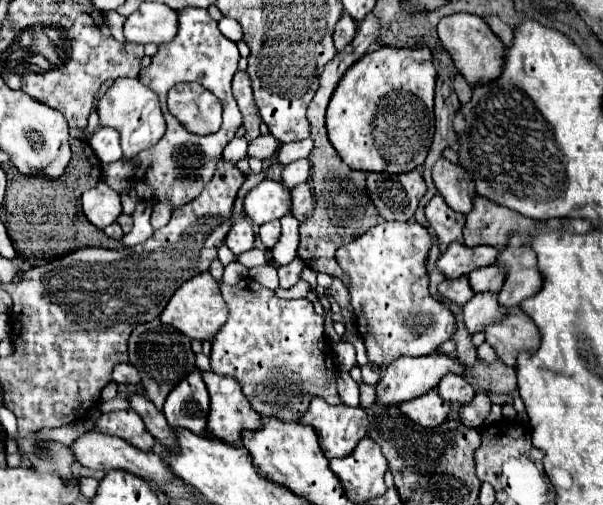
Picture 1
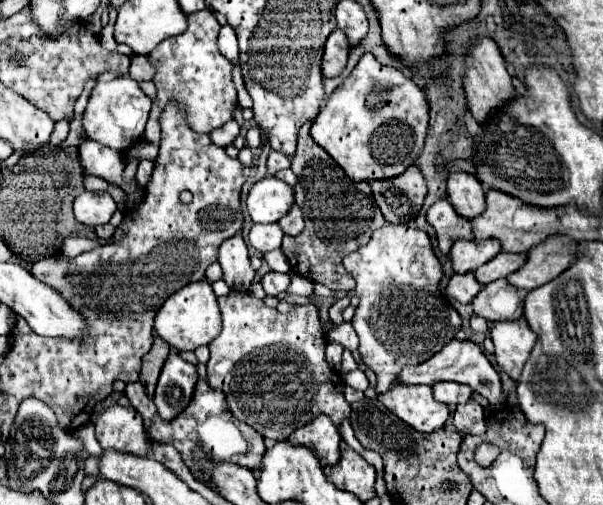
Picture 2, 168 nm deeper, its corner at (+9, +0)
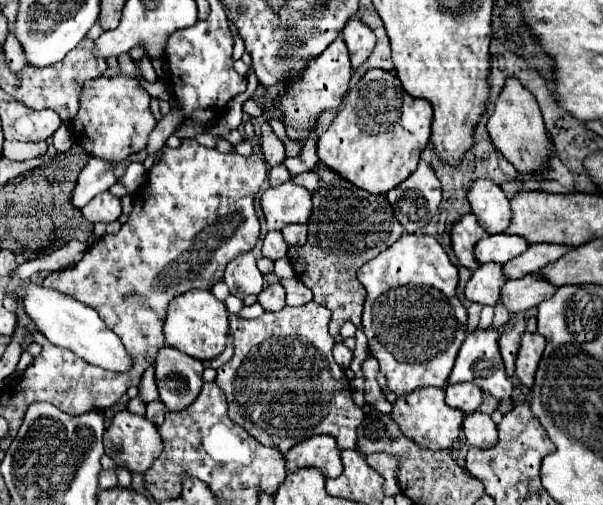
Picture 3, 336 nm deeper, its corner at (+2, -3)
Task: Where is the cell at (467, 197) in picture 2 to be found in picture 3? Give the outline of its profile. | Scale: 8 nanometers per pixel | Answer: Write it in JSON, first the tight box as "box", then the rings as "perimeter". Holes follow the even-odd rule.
{"box":[467,179,511,233],"perimeter":[[[477,179],[467,191],[471,213],[477,217],[479,225],[489,233],[503,233],[511,221],[509,199],[495,181]]]}

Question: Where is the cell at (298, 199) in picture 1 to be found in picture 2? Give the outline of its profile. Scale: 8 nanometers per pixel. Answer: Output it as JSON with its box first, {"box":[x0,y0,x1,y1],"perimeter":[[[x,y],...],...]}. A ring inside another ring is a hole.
{"box":[278,204,304,236],"perimeter":[[[294,204],[294,208],[278,222],[282,232],[288,234],[288,236],[298,236],[302,230],[304,230],[304,220],[302,220],[302,212],[300,208]]]}

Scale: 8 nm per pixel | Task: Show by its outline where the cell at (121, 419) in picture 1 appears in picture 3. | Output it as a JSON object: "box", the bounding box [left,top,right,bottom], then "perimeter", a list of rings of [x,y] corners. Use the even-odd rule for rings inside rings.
{"box":[103,411,163,473],"perimeter":[[[119,411],[113,417],[109,429],[105,429],[103,445],[105,445],[105,455],[109,455],[117,467],[125,467],[131,473],[145,473],[151,467],[151,463],[159,457],[161,447],[163,447],[157,427],[145,417],[133,415],[129,411]]]}

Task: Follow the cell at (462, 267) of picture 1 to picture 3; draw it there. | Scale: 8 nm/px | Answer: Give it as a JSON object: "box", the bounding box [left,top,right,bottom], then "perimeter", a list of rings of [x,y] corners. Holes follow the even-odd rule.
{"box":[475,235,529,263],"perimeter":[[[487,235],[475,245],[475,259],[483,263],[507,263],[515,255],[521,255],[529,243],[519,235]]]}

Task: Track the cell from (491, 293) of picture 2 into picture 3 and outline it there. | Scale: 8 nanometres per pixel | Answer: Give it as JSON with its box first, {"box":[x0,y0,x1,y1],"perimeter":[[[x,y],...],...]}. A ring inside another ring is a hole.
{"box":[499,273,557,313],"perimeter":[[[537,273],[525,275],[521,279],[511,279],[503,285],[499,303],[509,311],[509,313],[525,313],[545,299],[549,299],[557,291],[555,285],[545,283]]]}

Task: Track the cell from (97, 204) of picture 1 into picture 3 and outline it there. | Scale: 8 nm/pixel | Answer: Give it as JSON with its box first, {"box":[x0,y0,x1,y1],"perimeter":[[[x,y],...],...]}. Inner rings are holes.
{"box":[81,191,121,223],"perimeter":[[[105,191],[105,193],[95,195],[81,209],[81,213],[91,223],[111,223],[111,221],[117,221],[121,215],[121,201],[119,201],[119,197]]]}

